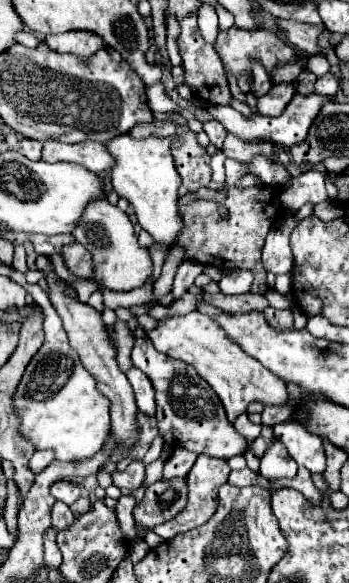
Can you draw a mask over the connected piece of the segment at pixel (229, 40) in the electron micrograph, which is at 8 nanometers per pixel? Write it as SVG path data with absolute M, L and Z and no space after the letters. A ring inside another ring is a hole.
M236 26L218 34L216 50L228 72L232 72L236 78L252 68L248 62L250 56L256 56L264 64L266 72L270 72L280 62L300 58L300 54L296 54L296 50L290 44L282 42L274 32L240 30Z

